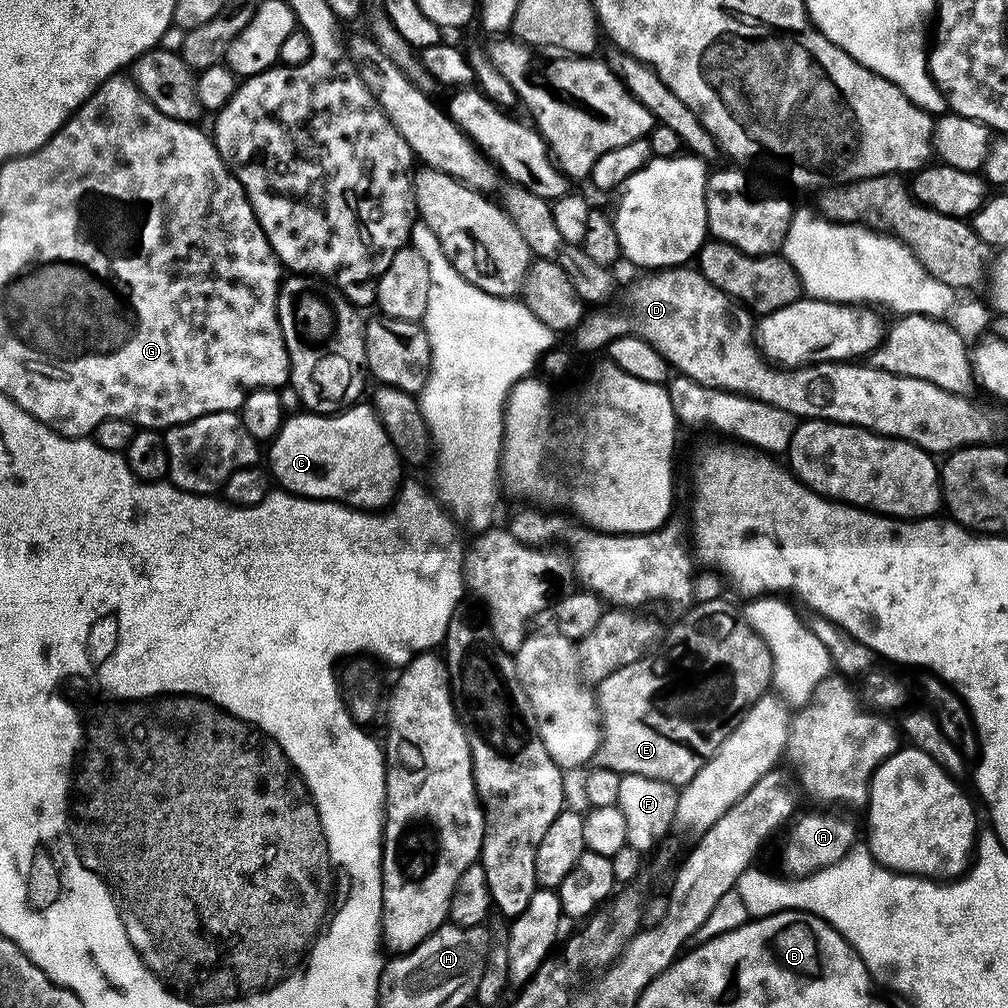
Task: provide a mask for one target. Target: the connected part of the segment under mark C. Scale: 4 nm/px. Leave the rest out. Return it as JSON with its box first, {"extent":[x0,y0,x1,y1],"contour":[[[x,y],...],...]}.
{"extent":[266,402,402,510],"contour":[[[357,402],[335,414],[289,415],[283,421],[279,431],[270,440],[272,449],[266,452],[272,476],[280,483],[277,485],[283,491],[310,500],[343,502],[357,510],[380,510],[388,499],[393,499],[402,469],[400,454],[394,441],[388,437],[388,431],[384,429],[384,423],[377,416],[375,407],[371,403],[364,403]]]}

